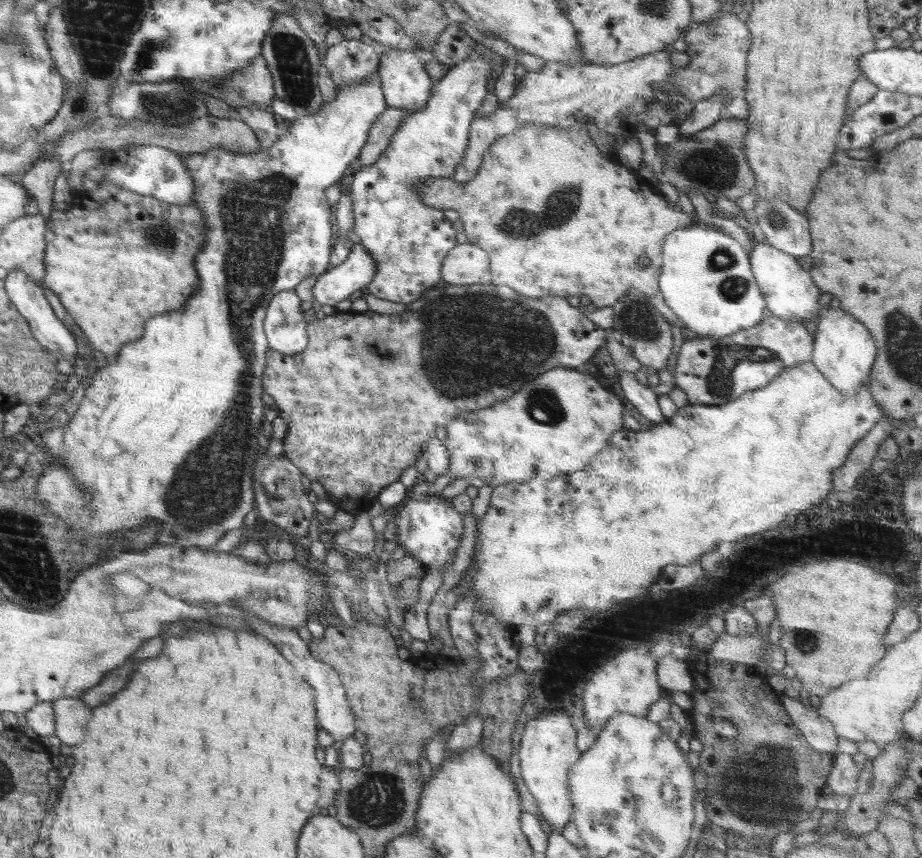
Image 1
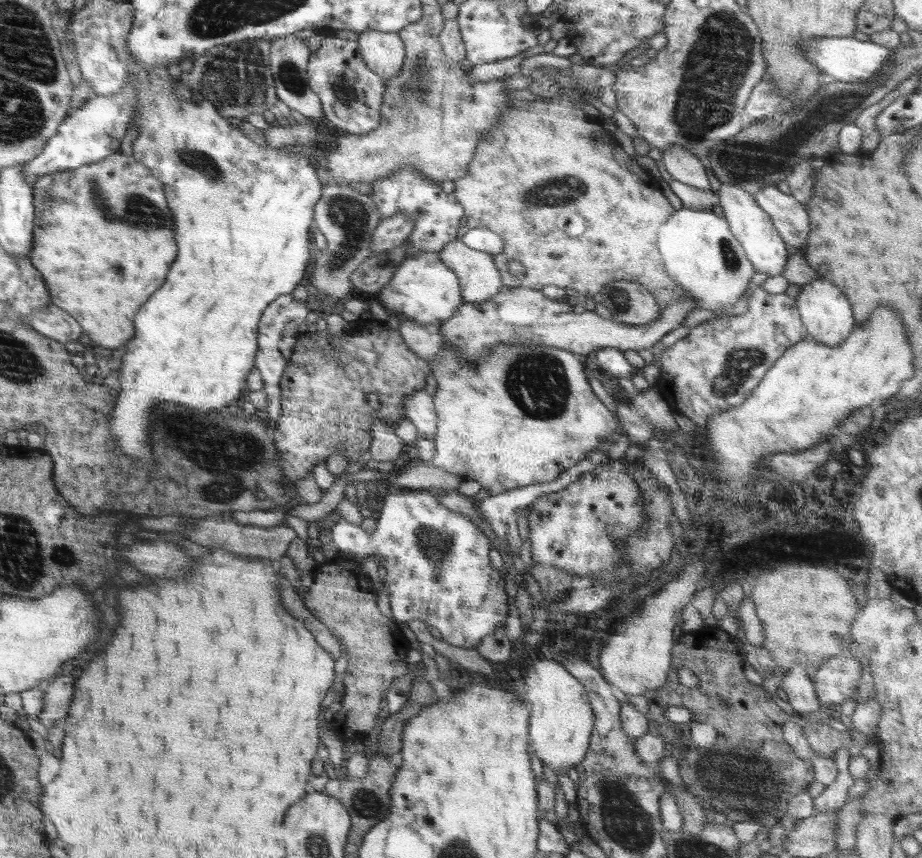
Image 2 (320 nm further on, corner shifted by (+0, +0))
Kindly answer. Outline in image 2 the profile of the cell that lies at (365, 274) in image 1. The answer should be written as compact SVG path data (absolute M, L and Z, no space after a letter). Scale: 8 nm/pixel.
M394 214L392 218L381 220L372 237L370 255L387 252L400 246L409 237L414 226L412 223L414 220L406 214Z

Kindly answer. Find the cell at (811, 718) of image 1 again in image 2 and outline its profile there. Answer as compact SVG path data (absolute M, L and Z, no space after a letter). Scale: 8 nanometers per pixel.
M794 665L784 670L780 688L786 692L792 709L802 717L818 712L822 708L816 696L813 682L802 665Z

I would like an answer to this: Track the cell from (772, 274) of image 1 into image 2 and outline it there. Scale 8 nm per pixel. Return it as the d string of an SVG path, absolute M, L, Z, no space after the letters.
M724 183L716 193L731 234L738 239L755 270L769 276L781 275L788 260L788 245L772 225L766 211L758 206L753 194L747 193L740 186Z

